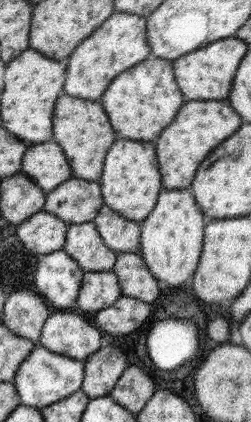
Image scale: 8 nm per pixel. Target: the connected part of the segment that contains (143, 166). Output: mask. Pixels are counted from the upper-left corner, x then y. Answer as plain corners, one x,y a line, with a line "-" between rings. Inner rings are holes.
117,138
107,150
99,178
104,204
124,218
142,222
152,212
158,193
164,188
157,166
155,143

